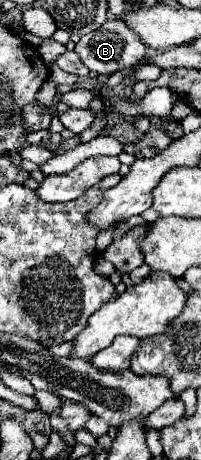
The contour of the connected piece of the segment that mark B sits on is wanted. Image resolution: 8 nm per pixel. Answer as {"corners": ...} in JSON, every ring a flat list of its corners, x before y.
{"corners":[[108,19,98,31,92,31,88,35,84,35,74,49,82,63,98,73,98,75,112,75,116,71,130,71,132,67,138,67,140,63,144,63,150,57,150,47,146,47,142,43,142,39,138,39,138,35,134,35,134,31,130,31,130,27,126,27,126,23,122,23,120,19]]}

